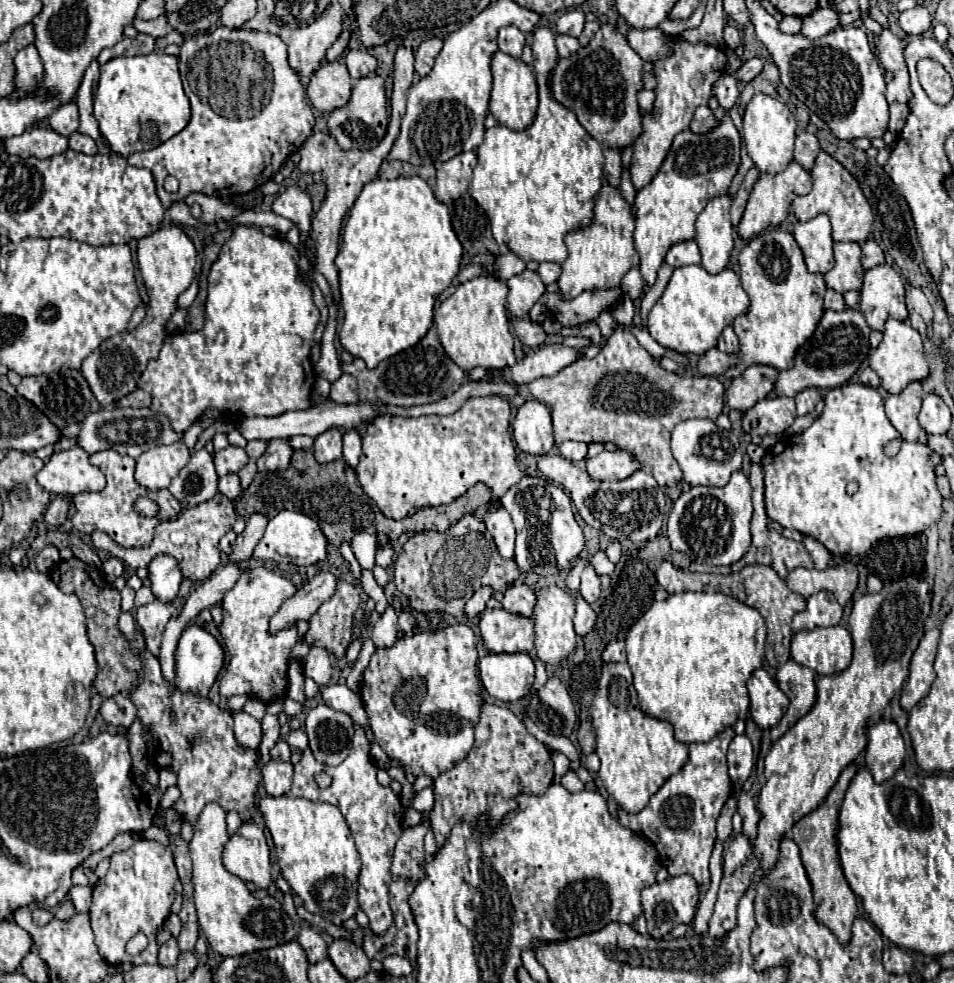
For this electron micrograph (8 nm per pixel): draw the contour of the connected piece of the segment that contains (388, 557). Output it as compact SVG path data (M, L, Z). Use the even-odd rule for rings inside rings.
M377 535L379 537L379 551L377 551L377 565L381 565L383 569L387 569L393 561L393 547L389 545L389 539L385 535Z

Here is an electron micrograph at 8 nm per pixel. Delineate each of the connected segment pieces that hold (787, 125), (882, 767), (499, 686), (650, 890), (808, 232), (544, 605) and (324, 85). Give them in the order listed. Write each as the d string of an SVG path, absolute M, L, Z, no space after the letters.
M757 93L749 105L745 107L743 115L743 129L745 129L745 147L753 163L761 173L779 173L783 171L789 161L793 161L793 141L795 141L795 115L789 111L785 103L775 97L767 97Z
M877 721L867 727L867 749L865 765L871 769L877 783L887 781L904 764L906 746L895 721Z
M527 653L485 655L479 661L479 677L491 697L513 703L529 693L535 665Z
M691 875L669 877L663 883L645 887L641 891L641 905L643 905L643 915L647 919L649 935L653 939L661 939L661 937L667 937L673 931L673 927L677 927L679 923L685 923L685 925L691 923L697 911L697 901L699 901L699 889Z
M817 215L811 221L797 221L793 237L803 251L805 265L811 273L827 273L833 267L833 239L827 215Z
M555 583L537 589L535 597L537 597L537 601L535 601L533 617L535 617L535 651L537 651L537 657L543 663L559 663L575 649L575 637L577 637L573 631L575 601L563 587L559 587Z
M325 63L317 69L307 85L311 105L323 113L343 107L351 97L351 77L341 63Z

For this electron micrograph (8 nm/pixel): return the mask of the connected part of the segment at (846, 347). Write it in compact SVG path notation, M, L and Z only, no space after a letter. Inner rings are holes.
M845 309L845 311L825 311L815 333L807 339L803 347L797 349L793 365L789 369L779 371L775 393L779 397L795 397L807 387L817 389L833 389L843 385L851 379L851 375L859 369L861 361L869 353L869 325L865 323L865 317L857 309Z

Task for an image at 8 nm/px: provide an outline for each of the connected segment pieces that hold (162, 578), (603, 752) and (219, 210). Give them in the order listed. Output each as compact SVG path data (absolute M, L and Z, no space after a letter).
M157 555L149 563L149 579L151 579L151 591L159 601L171 601L177 597L179 585L181 585L181 569L179 561L171 555Z
M603 663L599 689L591 703L591 719L597 741L595 753L601 759L601 769L597 771L599 781L627 813L639 813L665 779L683 767L687 745L675 741L671 723L641 711L637 693L633 691L629 695L631 683L633 677L627 663Z
M191 193L183 203L191 207L195 201L203 209L203 215L199 217L201 223L213 223L217 219L231 219L231 217L235 217L235 215L241 213L241 209L235 207L233 203L225 205L219 197L209 197L209 195L203 195L203 193Z

